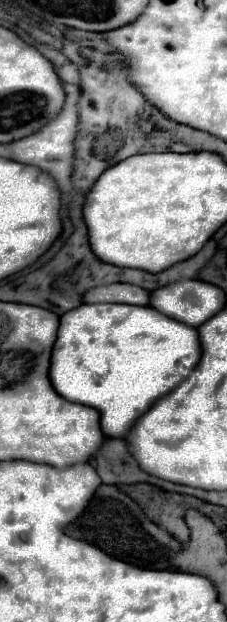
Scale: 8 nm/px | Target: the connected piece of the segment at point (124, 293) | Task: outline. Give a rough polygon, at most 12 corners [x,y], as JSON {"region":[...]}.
{"region":[[128,283],[90,289],[84,303],[148,305],[150,293]]}

